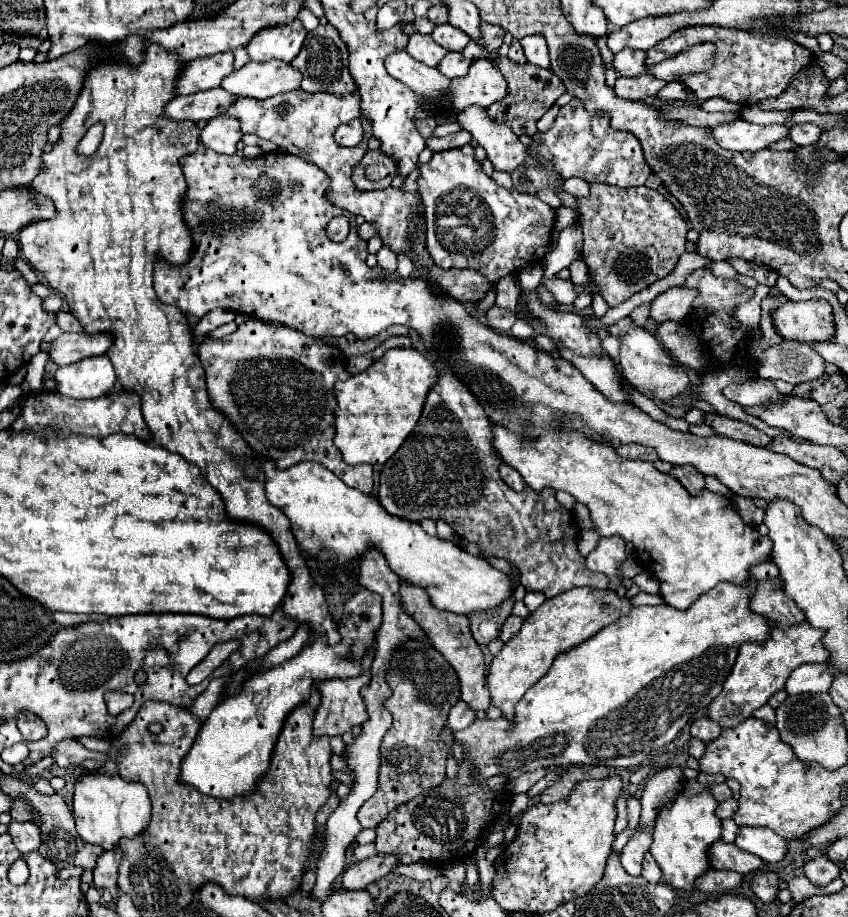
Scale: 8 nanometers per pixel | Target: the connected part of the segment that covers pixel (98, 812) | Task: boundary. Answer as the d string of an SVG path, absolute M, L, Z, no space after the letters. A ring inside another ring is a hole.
M99 770L83 772L75 782L73 792L73 816L77 832L85 842L99 844L105 850L113 850L121 836L137 836L147 828L151 814L151 798L141 782L125 780L119 774L103 774Z

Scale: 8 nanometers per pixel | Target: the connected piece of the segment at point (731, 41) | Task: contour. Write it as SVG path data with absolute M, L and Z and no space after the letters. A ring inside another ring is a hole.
M693 26L673 32L669 38L655 44L649 54L649 64L657 64L661 60L667 60L675 56L677 52L683 52L685 48L701 42L715 42L717 44L717 64L701 76L693 76L693 80L685 80L685 86L697 94L697 98L707 100L713 96L721 96L729 102L739 104L757 104L763 98L779 96L789 80L793 78L793 72L797 68L803 68L811 62L813 52L797 44L795 40L787 36L773 36L773 34L751 34L751 32L733 32L729 28L713 28L713 26Z

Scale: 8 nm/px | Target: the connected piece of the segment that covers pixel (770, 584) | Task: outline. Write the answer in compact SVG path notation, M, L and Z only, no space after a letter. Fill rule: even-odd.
M779 578L757 582L749 602L749 610L781 626L799 624L805 620L805 614L801 612L801 608L797 608L797 604L787 594L783 594L783 584Z

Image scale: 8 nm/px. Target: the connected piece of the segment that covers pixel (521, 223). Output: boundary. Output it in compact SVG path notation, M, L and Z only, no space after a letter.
M467 144L461 148L435 152L427 164L421 164L417 184L425 202L427 250L439 268L473 268L489 278L491 284L497 284L503 276L515 274L521 268L541 262L543 256L549 252L553 210L537 196L519 194L517 190L505 190L493 178L485 176L481 164L473 156L473 146Z

